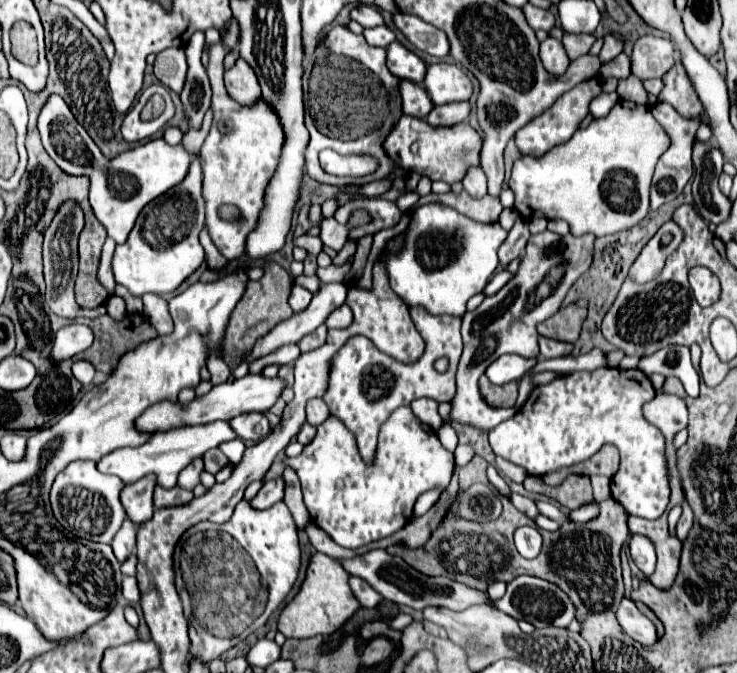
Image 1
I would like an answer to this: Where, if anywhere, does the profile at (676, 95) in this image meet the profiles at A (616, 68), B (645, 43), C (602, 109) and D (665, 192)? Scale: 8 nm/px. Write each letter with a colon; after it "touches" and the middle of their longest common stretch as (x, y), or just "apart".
A: apart
B: touches (670, 67)
C: apart
D: touches (679, 113)

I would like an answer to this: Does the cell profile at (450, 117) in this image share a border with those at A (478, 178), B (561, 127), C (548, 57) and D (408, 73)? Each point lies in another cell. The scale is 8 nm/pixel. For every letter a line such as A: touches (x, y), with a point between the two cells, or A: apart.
A: apart
B: apart
C: apart
D: apart

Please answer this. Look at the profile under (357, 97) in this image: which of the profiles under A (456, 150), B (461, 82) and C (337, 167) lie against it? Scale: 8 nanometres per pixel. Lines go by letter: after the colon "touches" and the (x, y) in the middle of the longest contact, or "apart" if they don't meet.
A: touches (384, 149)
B: apart
C: touches (345, 154)

